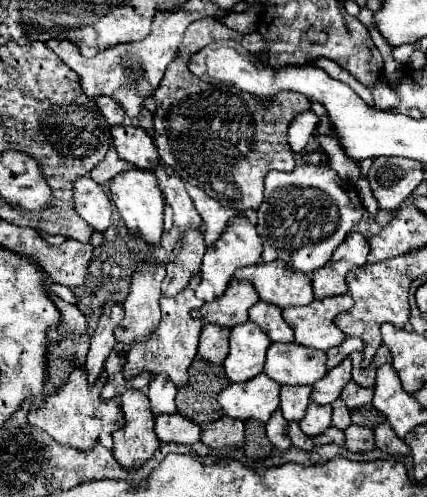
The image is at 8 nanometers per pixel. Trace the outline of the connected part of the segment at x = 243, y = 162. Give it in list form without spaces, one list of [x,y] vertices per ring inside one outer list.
[[[214,17],[194,21],[184,33],[178,57],[170,63],[164,79],[154,91],[154,143],[160,161],[172,167],[184,183],[188,181],[224,207],[244,213],[248,209],[258,209],[262,203],[264,177],[268,171],[296,165],[288,145],[288,125],[296,113],[306,111],[312,105],[302,93],[280,91],[270,101],[270,107],[262,107],[250,93],[200,81],[190,73],[188,59],[218,39],[234,39],[258,59],[268,51],[260,33],[240,35]]]

